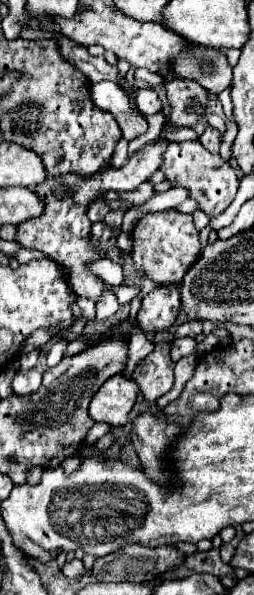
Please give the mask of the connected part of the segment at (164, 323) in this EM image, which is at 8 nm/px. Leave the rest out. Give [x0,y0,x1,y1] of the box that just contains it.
[136,285,180,333]

